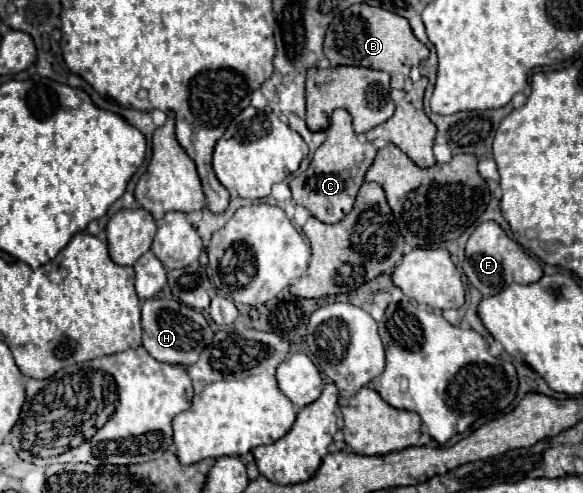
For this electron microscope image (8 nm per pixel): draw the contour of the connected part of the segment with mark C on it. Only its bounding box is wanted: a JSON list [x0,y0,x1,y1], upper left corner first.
[291,109,377,223]

